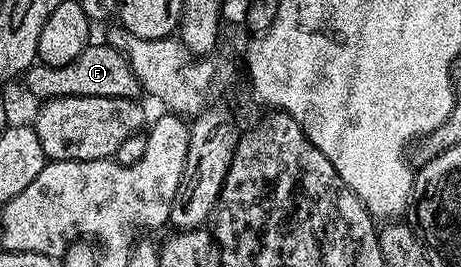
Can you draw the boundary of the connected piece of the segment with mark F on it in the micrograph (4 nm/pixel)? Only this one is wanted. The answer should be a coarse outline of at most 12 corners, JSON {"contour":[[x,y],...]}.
{"contour":[[86,46],[63,66],[24,75],[37,100],[137,99],[138,77],[122,52]]}

